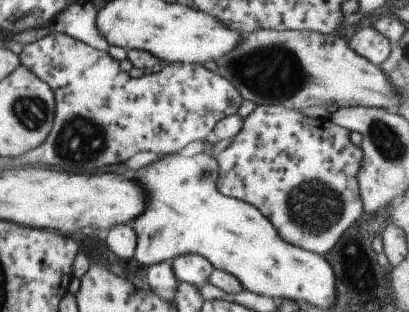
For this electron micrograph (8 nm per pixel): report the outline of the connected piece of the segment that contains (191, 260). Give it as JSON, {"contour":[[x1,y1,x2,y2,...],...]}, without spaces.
{"contour":[[186,254,171,261,175,276,180,282,202,287,208,282,214,266,201,255]]}

